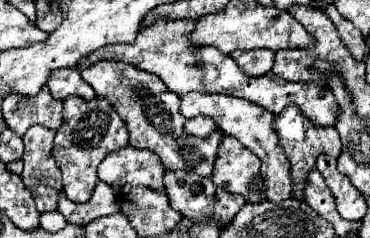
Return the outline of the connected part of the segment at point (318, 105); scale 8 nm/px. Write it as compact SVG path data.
M159 19L153 25L147 25L145 29L139 31L137 39L129 45L109 45L103 49L97 49L89 57L81 59L79 65L91 65L101 59L119 59L129 65L135 65L143 71L155 73L163 79L169 91L183 95L189 91L199 91L199 93L225 93L233 97L247 99L251 103L261 105L263 109L269 109L273 115L279 115L283 107L295 103L305 117L311 119L315 125L323 127L335 127L335 121L339 119L339 107L331 105L335 101L335 95L329 89L323 89L315 83L291 83L281 79L279 75L265 73L263 77L247 77L229 55L223 55L221 51L213 47L193 47L187 43L187 35L195 27L195 21L169 21L169 19Z

